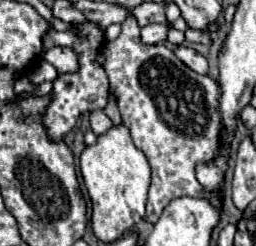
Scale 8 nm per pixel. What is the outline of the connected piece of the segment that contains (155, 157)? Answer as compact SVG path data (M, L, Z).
M127 17L121 23L121 35L105 43L105 73L109 75L109 87L115 91L117 107L121 111L123 123L127 123L133 143L137 149L141 149L151 165L153 171L153 181L149 187L149 199L147 199L147 215L145 219L155 223L163 211L163 207L183 195L191 197L209 197L215 205L219 205L219 199L215 195L203 193L195 179L195 165L211 159L215 155L215 147L219 147L219 85L207 77L193 73L171 49L167 47L151 47L145 45L139 37L139 25L135 17Z

